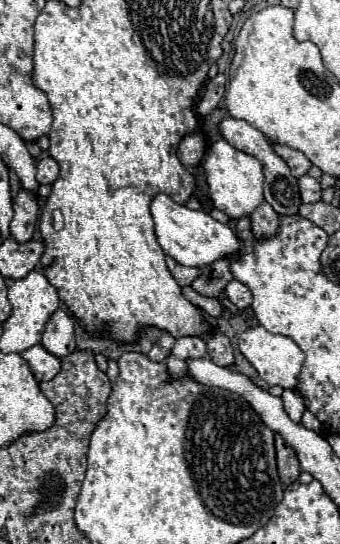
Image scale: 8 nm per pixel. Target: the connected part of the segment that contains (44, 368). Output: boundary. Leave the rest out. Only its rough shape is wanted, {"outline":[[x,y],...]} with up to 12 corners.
{"outline":[[41,344],[21,356],[39,382],[61,372],[61,360]]}

